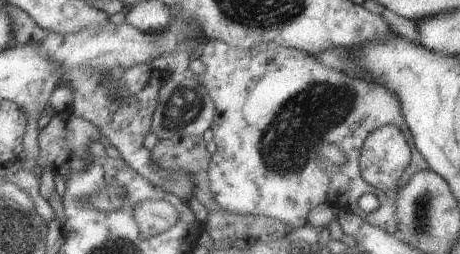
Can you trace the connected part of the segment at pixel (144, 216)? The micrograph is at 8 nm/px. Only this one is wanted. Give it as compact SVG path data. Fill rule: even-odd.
M165 200L139 202L134 205L133 213L143 238L163 233L178 220L178 211Z

